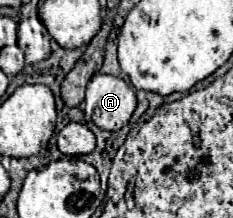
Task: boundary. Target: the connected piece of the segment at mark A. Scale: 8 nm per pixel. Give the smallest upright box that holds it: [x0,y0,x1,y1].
[84,72,136,130]

